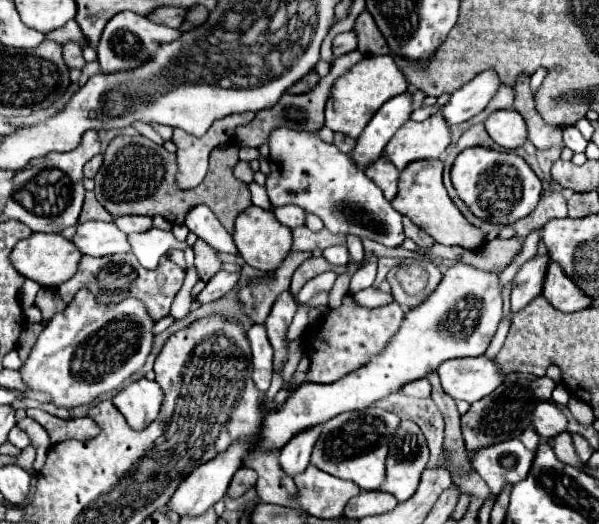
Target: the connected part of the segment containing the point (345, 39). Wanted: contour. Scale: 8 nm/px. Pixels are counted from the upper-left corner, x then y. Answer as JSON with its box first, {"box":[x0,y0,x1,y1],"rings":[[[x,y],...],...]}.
{"box":[333,31,357,57],"rings":[[[353,31],[341,33],[341,35],[337,35],[337,37],[333,39],[333,55],[335,55],[335,57],[339,57],[339,55],[343,55],[343,53],[349,53],[349,51],[353,51],[353,49],[357,49],[357,39],[355,39],[355,33],[353,33]]]}

